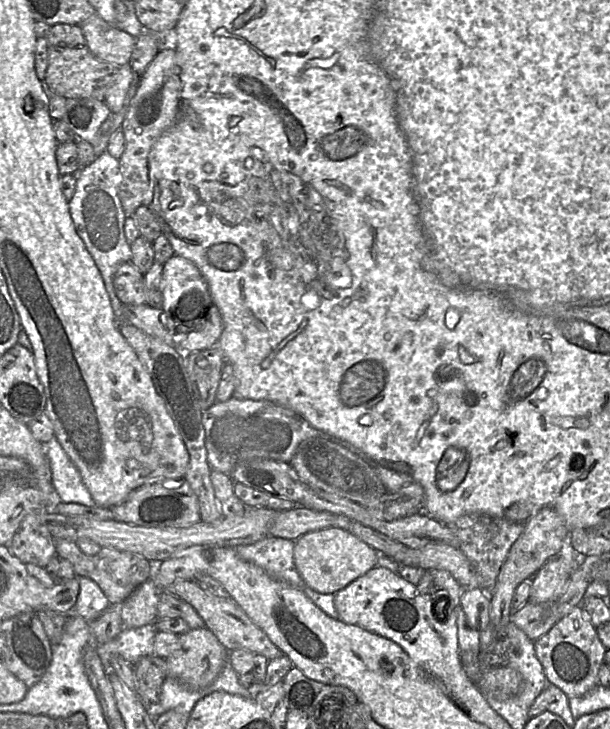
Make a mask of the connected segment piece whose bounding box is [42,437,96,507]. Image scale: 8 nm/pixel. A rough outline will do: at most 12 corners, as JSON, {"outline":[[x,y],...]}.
{"outline":[[56,437],[42,444],[62,503],[96,506]]}

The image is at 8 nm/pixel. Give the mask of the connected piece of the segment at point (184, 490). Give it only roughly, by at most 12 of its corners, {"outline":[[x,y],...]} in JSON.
{"outline":[[183,479],[144,484],[111,511],[143,527],[201,521]]}

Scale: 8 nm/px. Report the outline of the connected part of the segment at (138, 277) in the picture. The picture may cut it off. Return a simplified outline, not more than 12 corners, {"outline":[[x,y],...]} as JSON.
{"outline":[[132,262],[113,284],[124,305],[146,304],[145,276]]}

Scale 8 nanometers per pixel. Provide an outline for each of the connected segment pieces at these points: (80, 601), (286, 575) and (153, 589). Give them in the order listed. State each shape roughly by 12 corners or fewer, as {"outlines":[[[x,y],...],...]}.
{"outlines":[[[80,576],[73,612],[92,622],[109,600],[92,579]],[[267,536],[233,547],[270,577],[301,590],[338,619],[334,594],[311,589],[294,562],[295,541]],[[140,584],[120,604],[122,630],[158,619],[160,589]]]}

